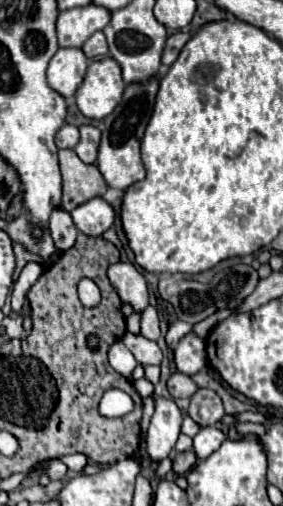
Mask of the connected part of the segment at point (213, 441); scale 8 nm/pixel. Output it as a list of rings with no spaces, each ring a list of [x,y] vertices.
[[[213,426],[201,428],[195,436],[193,436],[193,452],[199,460],[205,460],[209,454],[213,454],[221,442],[225,440],[225,434]]]

